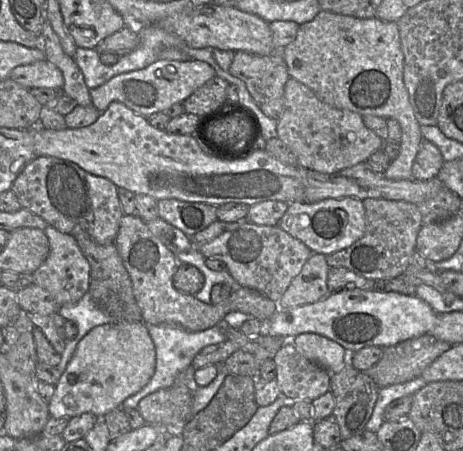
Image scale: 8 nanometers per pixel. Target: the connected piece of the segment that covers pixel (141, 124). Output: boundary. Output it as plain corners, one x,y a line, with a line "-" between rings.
112,102
91,125
78,129
30,128
38,156
50,156
77,164
83,170
112,181
117,187
134,194
149,195
158,200
178,199
186,202
206,203
219,206
225,203
244,203
251,206
268,200
286,203
302,202
304,186
301,168
282,163
262,148
248,158
224,161
205,153
191,135
175,135
151,126
146,117
136,114
124,104

